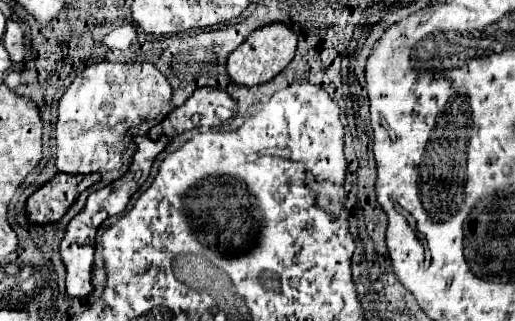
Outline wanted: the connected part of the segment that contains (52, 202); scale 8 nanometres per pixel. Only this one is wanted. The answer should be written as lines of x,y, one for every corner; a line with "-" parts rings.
59,172
55,178
45,182
39,190
35,190
27,202
25,212
29,222
57,222
67,208
73,204
73,200
79,196
77,178
71,174

